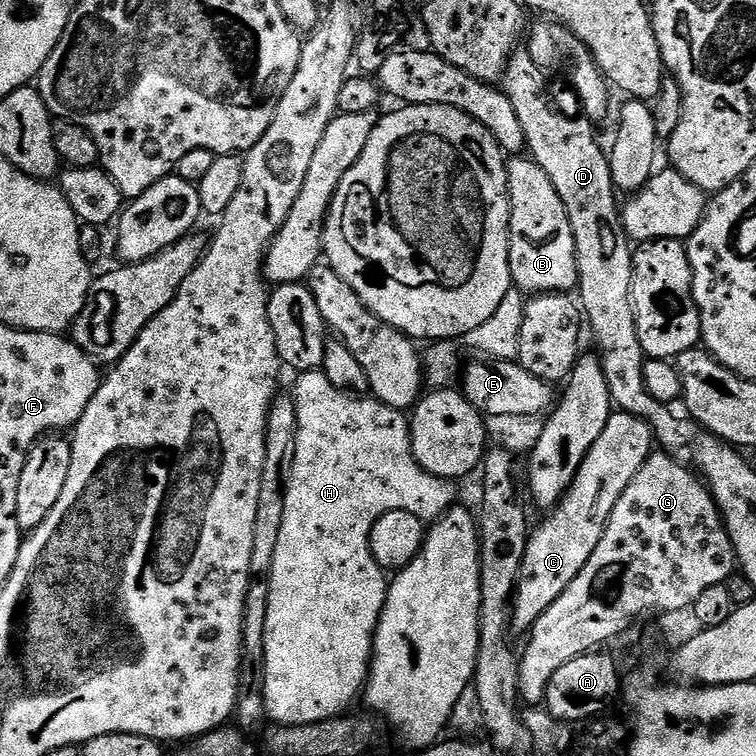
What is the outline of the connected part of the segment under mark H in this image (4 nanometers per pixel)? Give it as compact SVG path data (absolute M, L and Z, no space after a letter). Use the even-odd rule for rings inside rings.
M317 370L315 372L301 372L295 377L296 379L296 392L294 391L294 399L296 402L296 414L298 416L297 434L296 434L296 453L294 454L294 466L292 467L292 473L288 475L288 489L284 491L284 501L286 502L286 510L282 514L282 530L278 534L278 546L274 550L274 562L272 563L272 569L270 574L266 577L268 582L268 609L266 610L266 634L264 635L264 670L262 673L262 691L264 693L264 711L267 719L271 721L273 725L289 724L290 726L306 726L310 722L322 722L323 720L329 720L335 716L341 715L345 711L344 708L352 699L359 697L364 691L364 685L368 683L368 667L372 665L372 643L376 637L376 627L380 621L380 615L384 609L384 603L386 602L386 594L388 593L389 581L386 579L385 569L381 568L380 564L374 557L372 557L372 551L370 550L370 534L372 528L378 522L378 518L382 518L387 512L409 512L415 516L423 518L428 522L435 522L453 507L457 503L456 500L456 487L457 485L451 480L444 480L440 476L430 474L426 470L422 470L422 466L418 466L418 462L414 458L412 453L412 430L410 427L410 420L407 415L401 409L391 408L386 406L380 400L375 398L365 398L360 394L353 394L350 392L343 392L338 390L334 386L330 386L330 382L324 376L323 371Z

